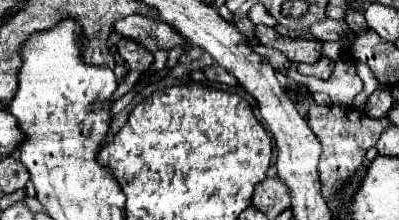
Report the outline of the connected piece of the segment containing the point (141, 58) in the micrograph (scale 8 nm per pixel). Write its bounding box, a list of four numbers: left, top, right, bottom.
[112,38,154,102]

